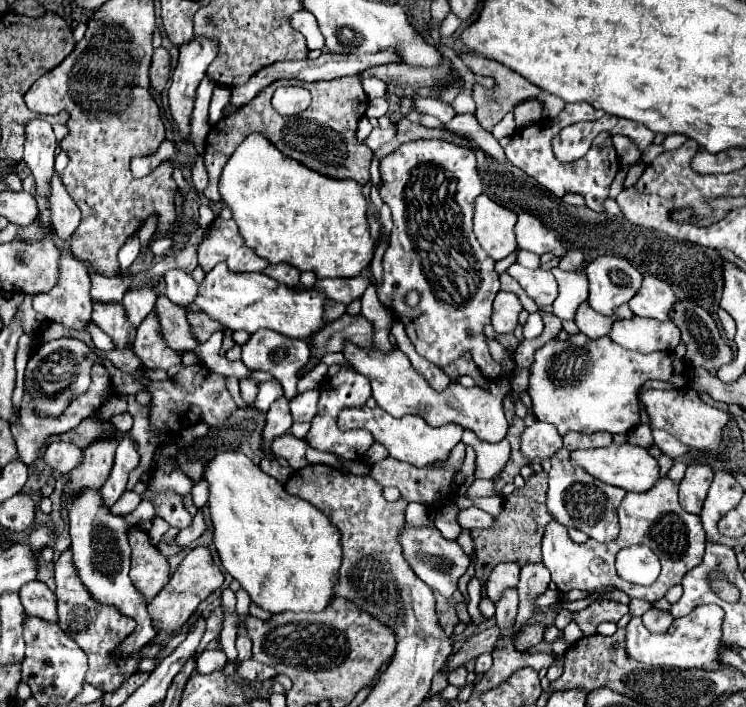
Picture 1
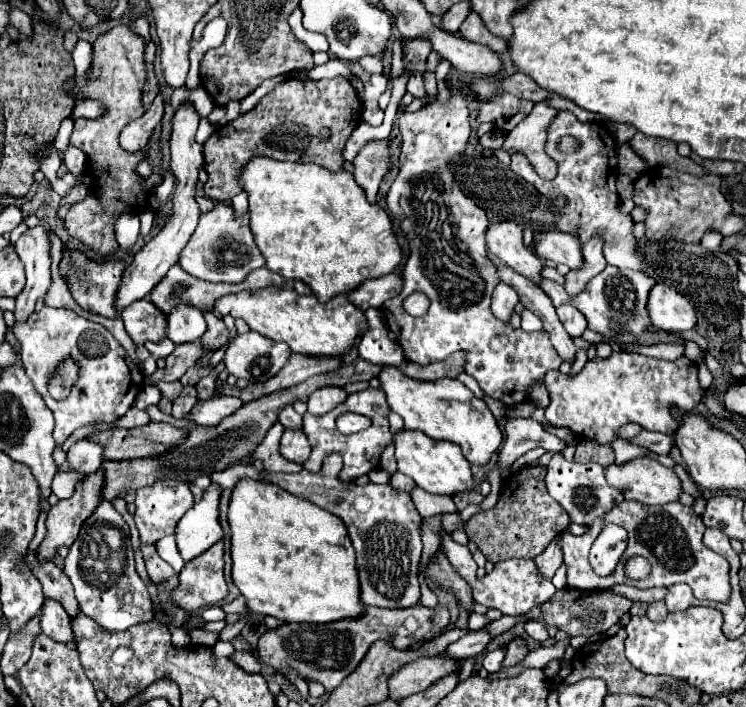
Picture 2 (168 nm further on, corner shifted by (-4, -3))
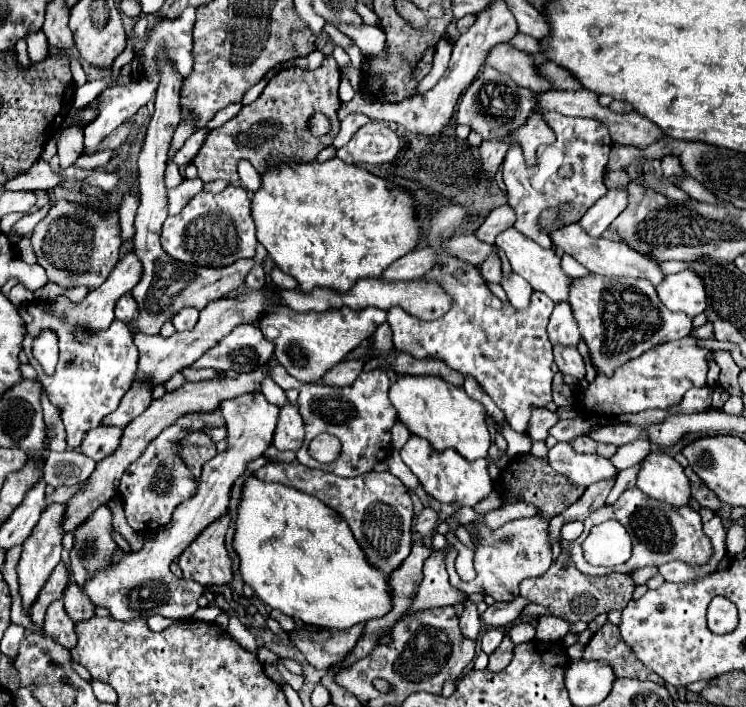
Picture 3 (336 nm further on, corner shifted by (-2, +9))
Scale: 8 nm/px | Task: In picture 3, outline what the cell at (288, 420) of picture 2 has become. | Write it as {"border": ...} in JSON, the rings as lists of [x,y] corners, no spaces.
{"border":[[[263,380],[263,386],[261,386],[261,392],[263,392],[263,396],[269,400],[269,402],[273,402],[273,404],[277,404],[279,408],[283,406],[283,404],[287,404],[289,400],[287,400],[287,394],[285,394],[285,390],[281,390],[273,380]]]}

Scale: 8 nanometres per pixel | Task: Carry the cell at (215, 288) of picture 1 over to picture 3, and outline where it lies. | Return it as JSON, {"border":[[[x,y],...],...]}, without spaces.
{"border":[[[267,284],[263,294],[271,300],[271,304],[261,314],[259,328],[263,336],[275,340],[277,362],[301,382],[321,378],[329,368],[339,364],[351,350],[369,338],[387,316],[387,312],[379,308],[363,308],[363,312],[351,312],[351,308],[339,308],[339,312],[295,312],[281,302],[273,284]]]}

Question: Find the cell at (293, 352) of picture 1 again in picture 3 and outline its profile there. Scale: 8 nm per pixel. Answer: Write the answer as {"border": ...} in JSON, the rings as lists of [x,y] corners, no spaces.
{"border":[[[239,324],[191,367],[215,368],[223,372],[253,372],[255,368],[267,364],[273,354],[275,344],[271,344],[271,340],[267,340],[255,324]]]}

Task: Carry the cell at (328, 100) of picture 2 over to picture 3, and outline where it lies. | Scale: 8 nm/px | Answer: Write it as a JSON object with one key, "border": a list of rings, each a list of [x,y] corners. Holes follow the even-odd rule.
{"border":[[[327,56],[323,60],[323,66],[317,70],[285,68],[277,72],[253,104],[243,106],[235,118],[219,128],[213,128],[207,134],[199,154],[193,160],[199,170],[199,178],[203,182],[223,178],[233,186],[239,186],[239,160],[249,160],[257,168],[257,172],[263,172],[267,168],[269,156],[273,160],[315,160],[323,148],[333,144],[333,136],[341,126],[337,118],[337,110],[341,106],[337,94],[339,82],[341,70],[333,56]],[[315,112],[323,112],[333,124],[333,130],[323,138],[313,138],[305,124],[305,116],[313,116]]]}

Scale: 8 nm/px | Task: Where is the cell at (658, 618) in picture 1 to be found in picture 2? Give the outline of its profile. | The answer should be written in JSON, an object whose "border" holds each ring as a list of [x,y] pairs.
{"border":[[[657,600],[657,602],[649,604],[649,608],[647,608],[647,616],[649,616],[653,622],[657,622],[657,620],[665,620],[665,616],[667,616],[667,606],[665,606],[665,602],[663,602],[663,600]]]}

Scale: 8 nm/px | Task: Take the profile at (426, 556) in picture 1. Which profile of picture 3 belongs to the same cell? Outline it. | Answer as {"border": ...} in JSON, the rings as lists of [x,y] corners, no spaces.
{"border":[[[469,598],[463,602],[463,612],[461,612],[461,618],[459,620],[461,620],[461,632],[463,632],[463,636],[477,638],[479,628],[481,628],[481,622],[479,622],[477,606]]]}

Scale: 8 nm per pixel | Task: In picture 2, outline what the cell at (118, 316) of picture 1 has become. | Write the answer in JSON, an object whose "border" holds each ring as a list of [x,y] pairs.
{"border":[[[73,250],[71,256],[71,268],[69,268],[69,276],[65,276],[65,282],[69,286],[69,292],[73,296],[73,300],[83,308],[89,310],[93,314],[101,314],[107,318],[117,318],[117,310],[113,310],[113,300],[125,270],[125,262],[123,260],[107,260],[107,262],[95,262],[89,260],[83,252]]]}

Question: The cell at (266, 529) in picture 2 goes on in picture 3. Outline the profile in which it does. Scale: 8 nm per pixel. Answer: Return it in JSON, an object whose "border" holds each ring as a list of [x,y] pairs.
{"border":[[[249,476],[241,490],[233,548],[241,560],[241,578],[253,588],[257,598],[305,624],[345,630],[359,622],[379,618],[391,610],[387,578],[369,566],[343,516],[339,516],[333,508],[327,508],[327,504],[321,500],[299,492],[297,488],[263,482],[257,476]]]}

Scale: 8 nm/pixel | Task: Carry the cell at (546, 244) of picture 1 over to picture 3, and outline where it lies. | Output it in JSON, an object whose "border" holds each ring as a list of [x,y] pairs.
{"border":[[[569,224],[569,226],[563,226],[563,228],[555,228],[549,238],[551,238],[555,248],[561,248],[565,254],[573,256],[589,272],[605,274],[605,276],[625,276],[625,278],[629,278],[629,276],[631,278],[649,278],[653,286],[657,286],[663,280],[663,274],[653,260],[645,258],[639,252],[633,252],[625,244],[611,242],[607,238],[591,238],[591,236],[587,236],[587,232],[583,232],[583,228],[579,228],[579,224]]]}

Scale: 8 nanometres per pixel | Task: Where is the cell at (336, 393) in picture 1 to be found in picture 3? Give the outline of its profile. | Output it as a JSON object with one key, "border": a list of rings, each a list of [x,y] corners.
{"border":[[[375,368],[371,372],[361,372],[357,380],[347,388],[329,388],[329,386],[311,386],[305,384],[299,390],[299,412],[305,422],[305,442],[301,450],[297,452],[297,460],[309,468],[321,468],[317,460],[313,460],[307,452],[309,442],[321,434],[333,434],[343,444],[343,458],[327,464],[323,470],[333,472],[337,476],[361,476],[365,472],[371,472],[377,462],[385,460],[389,452],[391,442],[391,426],[397,418],[397,410],[387,398],[389,392],[389,378],[383,374],[381,368]]]}

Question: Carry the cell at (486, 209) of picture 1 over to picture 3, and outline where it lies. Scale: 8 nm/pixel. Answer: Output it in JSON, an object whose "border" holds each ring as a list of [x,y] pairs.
{"border":[[[513,226],[507,228],[507,230],[503,230],[503,232],[497,236],[495,244],[497,244],[497,248],[501,248],[501,250],[505,252],[507,260],[509,260],[511,266],[513,266],[513,270],[515,270],[519,276],[523,276],[523,278],[531,284],[533,290],[545,292],[553,302],[567,302],[571,278],[563,274],[563,270],[561,270],[561,266],[559,266],[561,260],[555,256],[555,250],[553,250],[553,248],[551,248],[551,250],[541,248],[541,246],[535,244],[533,240],[525,238],[525,236],[523,236],[517,228],[513,228]]]}

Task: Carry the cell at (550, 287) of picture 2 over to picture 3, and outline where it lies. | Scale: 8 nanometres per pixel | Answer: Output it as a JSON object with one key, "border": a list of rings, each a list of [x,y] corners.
{"border":[[[599,274],[575,278],[575,284],[571,284],[569,304],[579,322],[581,336],[589,346],[595,368],[607,376],[611,376],[623,362],[641,356],[653,346],[691,334],[691,318],[679,312],[669,312],[657,298],[649,280]]]}

